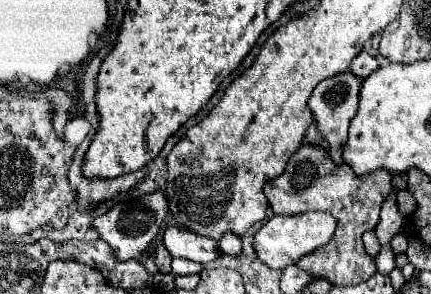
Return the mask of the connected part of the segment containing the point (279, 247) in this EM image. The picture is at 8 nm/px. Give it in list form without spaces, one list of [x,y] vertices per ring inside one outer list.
[[[307,212],[295,216],[273,216],[261,230],[255,234],[255,250],[269,268],[283,270],[293,266],[299,258],[311,254],[315,248],[327,244],[333,238],[337,220],[329,212]]]

